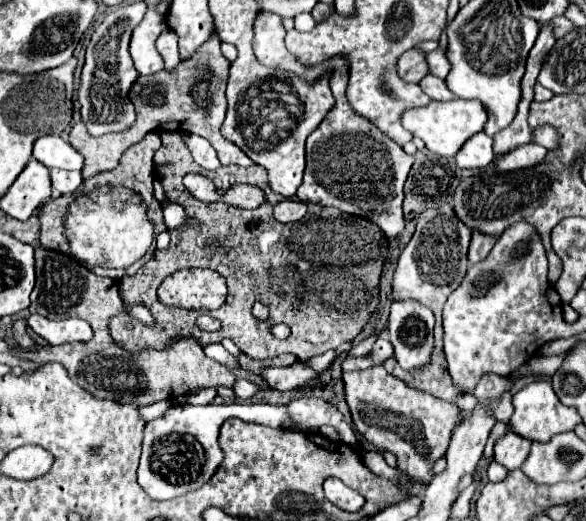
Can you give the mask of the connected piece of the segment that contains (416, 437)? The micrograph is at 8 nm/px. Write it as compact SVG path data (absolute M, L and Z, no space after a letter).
M385 368L343 372L343 382L357 432L377 450L393 452L397 456L397 468L405 476L429 484L435 476L433 464L445 456L451 432L455 430L455 424L459 424L459 408L451 402L409 388L387 374Z

